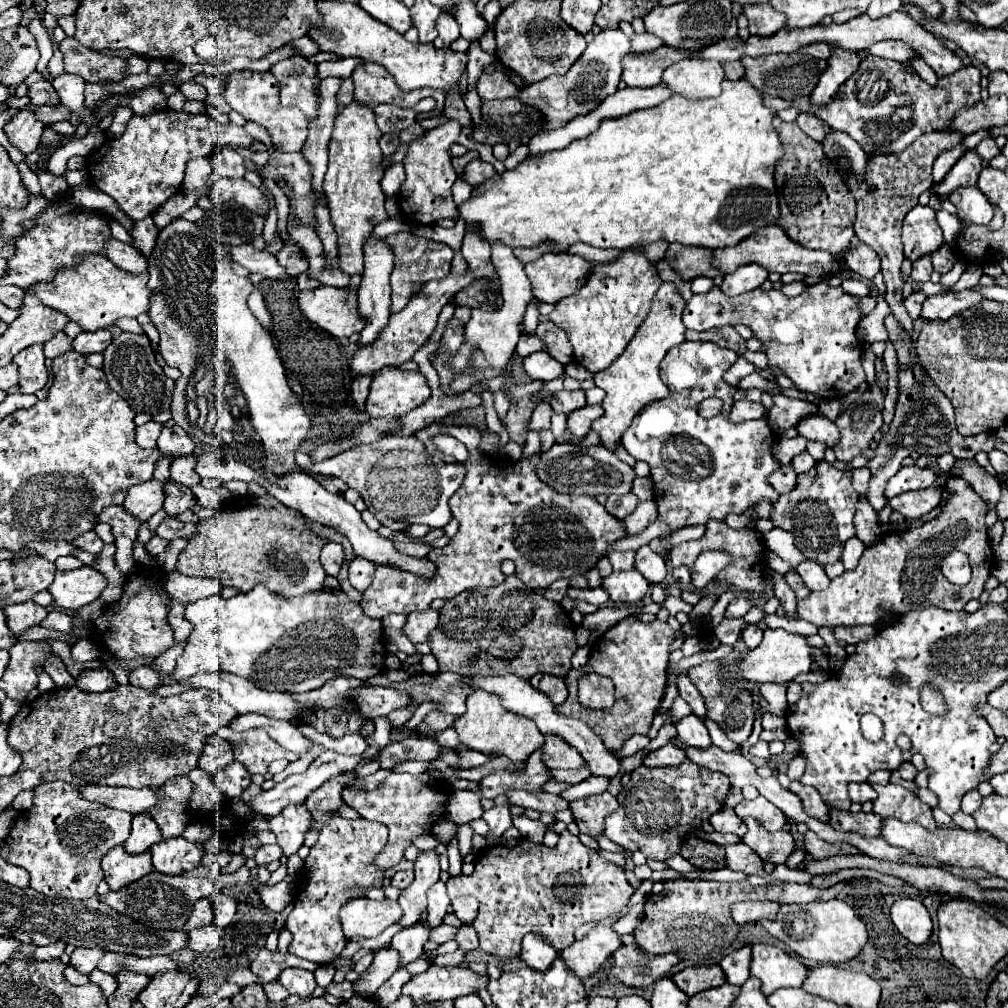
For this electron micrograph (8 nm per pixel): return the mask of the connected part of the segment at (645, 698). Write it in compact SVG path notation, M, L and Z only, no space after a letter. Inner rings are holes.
M634 617L622 619L618 625L608 629L604 635L596 639L590 651L590 661L582 669L572 669L566 675L566 687L570 691L568 699L558 707L566 717L578 717L586 725L590 725L604 741L606 749L612 753L618 753L622 745L636 733L648 733L652 719L656 715L656 709L664 697L666 681L668 681L668 655L670 655L670 643L674 641L674 631L668 627L668 623L642 623ZM586 673L600 673L614 681L616 689L616 701L612 709L600 709L592 711L580 705L578 701L578 679Z

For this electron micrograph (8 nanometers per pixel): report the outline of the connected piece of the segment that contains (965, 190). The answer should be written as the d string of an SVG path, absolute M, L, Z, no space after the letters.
M962 187L950 193L948 197L958 207L958 217L962 221L988 225L992 221L994 209L986 195L978 187Z

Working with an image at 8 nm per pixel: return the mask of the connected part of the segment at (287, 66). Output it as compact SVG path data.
M290 57L272 65L270 73L280 83L280 105L300 107L308 121L318 113L318 65L306 57Z

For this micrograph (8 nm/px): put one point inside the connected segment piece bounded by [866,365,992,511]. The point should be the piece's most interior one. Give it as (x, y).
(924, 421)

